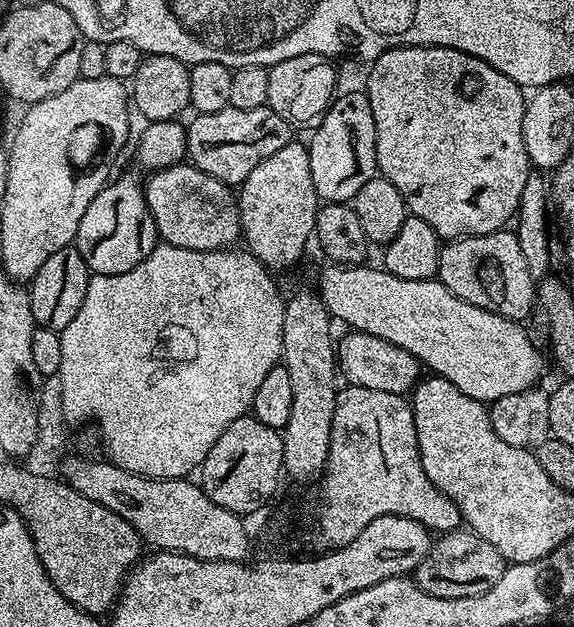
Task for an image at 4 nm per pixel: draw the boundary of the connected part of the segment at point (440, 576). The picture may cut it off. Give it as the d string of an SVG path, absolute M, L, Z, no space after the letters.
M459 527L453 533L443 533L431 544L428 555L418 564L418 568L412 574L413 581L422 588L428 595L436 595L440 599L460 599L480 595L500 579L500 575L506 570L508 562L480 535L471 533L469 528Z

